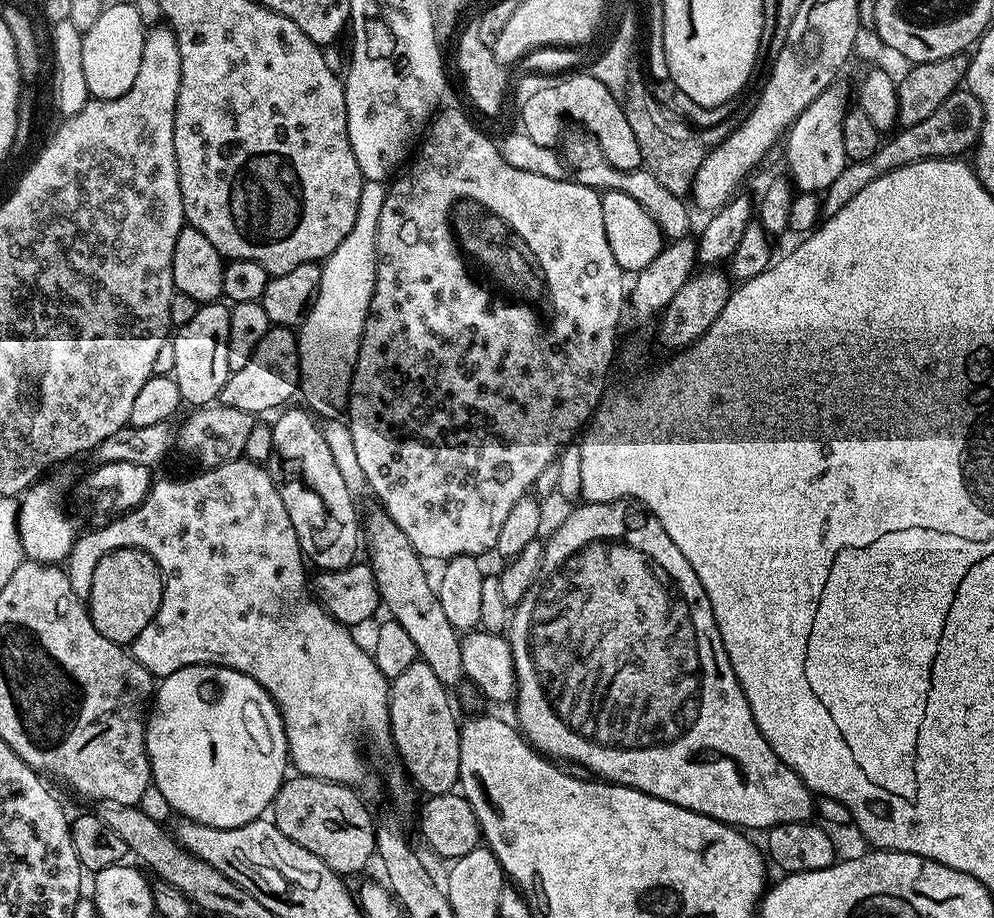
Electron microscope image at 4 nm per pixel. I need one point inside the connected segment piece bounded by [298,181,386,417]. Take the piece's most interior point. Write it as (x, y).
(329, 338)

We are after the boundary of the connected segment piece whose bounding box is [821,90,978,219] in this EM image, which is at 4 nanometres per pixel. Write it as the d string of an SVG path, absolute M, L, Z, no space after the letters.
M967 90L952 92L930 117L912 127L899 129L888 139L881 143L879 150L870 158L860 163L847 163L830 187L824 190L821 197L821 215L825 219L842 210L851 198L865 189L870 182L902 166L916 161L960 158L971 153L978 139L978 105L974 94Z

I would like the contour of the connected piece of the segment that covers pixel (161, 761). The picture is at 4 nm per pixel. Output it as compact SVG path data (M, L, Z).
M213 664L186 666L182 669L182 682L178 678L178 673L175 672L163 677L159 681L158 687L164 692L170 692L172 696L162 698L168 702L160 708L160 712L149 711L147 713L146 727L152 731L152 734L144 734L144 736L152 736L152 744L146 744L146 746L152 746L151 750L148 751L148 761L152 767L152 781L158 789L162 790L171 811L179 814L185 820L193 820L199 824L214 826L215 828L237 828L261 819L275 802L278 790L284 785L286 773L290 768L288 739L284 733L284 719L280 717L280 711L276 703L272 701L271 694L262 686L258 686L258 682L254 682L254 678L229 668L215 668Z

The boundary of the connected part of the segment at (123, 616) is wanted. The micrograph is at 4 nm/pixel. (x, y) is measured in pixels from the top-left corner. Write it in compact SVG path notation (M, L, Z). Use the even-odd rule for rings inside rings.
M124 547L111 551L94 568L90 594L86 601L88 613L98 634L120 647L136 640L153 620L161 605L164 580L154 558L140 548Z

